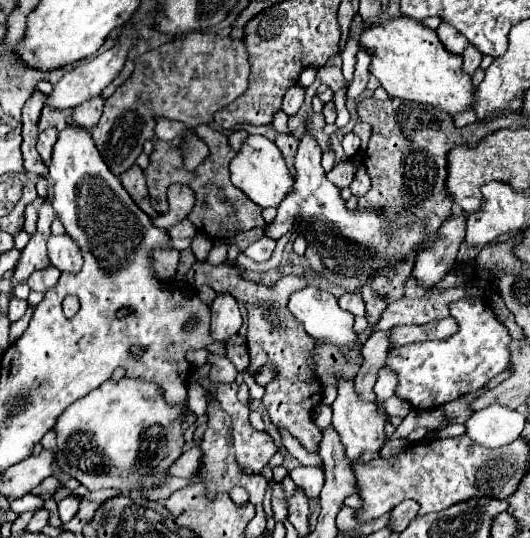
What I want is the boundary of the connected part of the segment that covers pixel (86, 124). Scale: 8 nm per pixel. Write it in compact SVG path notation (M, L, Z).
M100 96L82 102L80 106L74 108L74 114L70 118L72 126L78 126L82 130L90 130L98 124L100 116L102 116L102 108L104 108L104 100Z

